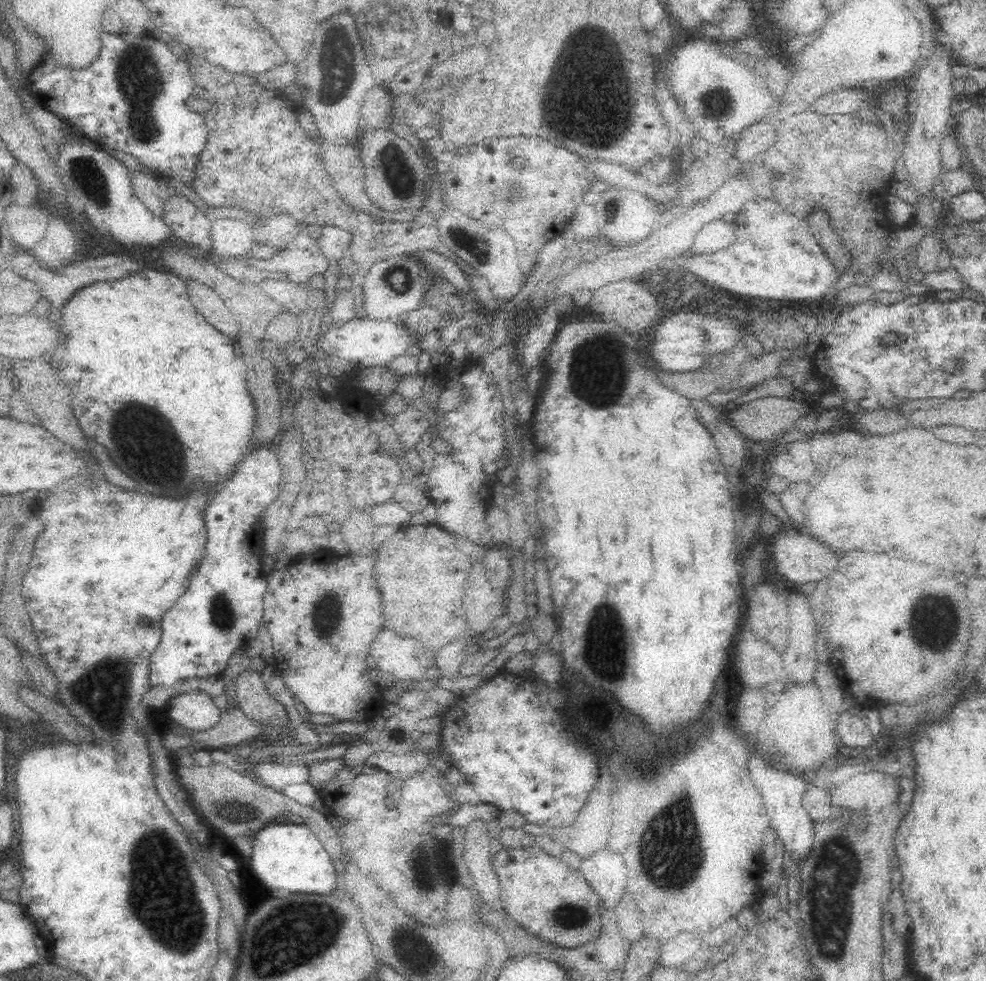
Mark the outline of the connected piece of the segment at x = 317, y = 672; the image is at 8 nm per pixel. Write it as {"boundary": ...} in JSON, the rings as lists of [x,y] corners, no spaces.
{"boundary":[[[350,552],[350,556],[346,558],[334,558],[334,556],[324,556],[324,558],[316,558],[316,560],[308,560],[308,562],[298,562],[298,564],[292,564],[286,572],[274,572],[268,576],[268,584],[266,592],[263,596],[263,622],[270,633],[272,640],[273,654],[280,669],[280,678],[284,683],[287,692],[300,700],[306,707],[306,710],[310,714],[330,714],[336,718],[336,720],[348,720],[348,721],[362,721],[365,719],[374,719],[382,713],[384,710],[385,699],[382,695],[382,682],[372,682],[368,677],[368,654],[370,654],[370,642],[376,638],[376,632],[378,632],[385,624],[384,614],[382,614],[382,599],[380,598],[380,585],[376,576],[374,576],[374,560],[368,558],[368,556],[356,556],[354,552]]]}

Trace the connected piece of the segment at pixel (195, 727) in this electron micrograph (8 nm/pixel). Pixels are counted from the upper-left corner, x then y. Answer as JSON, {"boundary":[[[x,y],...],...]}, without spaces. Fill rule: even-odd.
{"boundary":[[[194,691],[180,693],[169,704],[169,721],[172,726],[179,725],[182,732],[195,733],[214,728],[221,720],[221,710],[214,705],[212,696]]]}

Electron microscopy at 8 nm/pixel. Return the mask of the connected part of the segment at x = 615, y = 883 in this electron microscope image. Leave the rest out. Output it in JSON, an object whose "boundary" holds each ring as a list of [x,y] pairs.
{"boundary":[[[600,850],[594,856],[582,860],[580,872],[596,890],[596,894],[600,894],[606,908],[614,908],[620,902],[626,888],[626,866],[620,854]]]}

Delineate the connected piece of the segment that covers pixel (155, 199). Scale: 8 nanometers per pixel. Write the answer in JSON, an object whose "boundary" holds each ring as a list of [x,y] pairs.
{"boundary":[[[137,171],[130,172],[130,180],[134,196],[140,199],[152,215],[164,220],[164,204],[167,199],[162,197],[161,189],[157,186],[157,177]]]}

